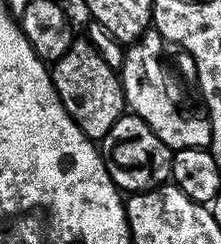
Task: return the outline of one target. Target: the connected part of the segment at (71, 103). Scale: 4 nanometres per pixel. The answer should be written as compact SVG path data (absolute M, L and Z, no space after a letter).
M84 37L73 38L70 49L58 62L51 64L54 89L74 125L86 133L86 137L99 141L110 133L110 125L118 121L120 115L125 114L124 86L120 83L118 71L102 59L102 53Z

